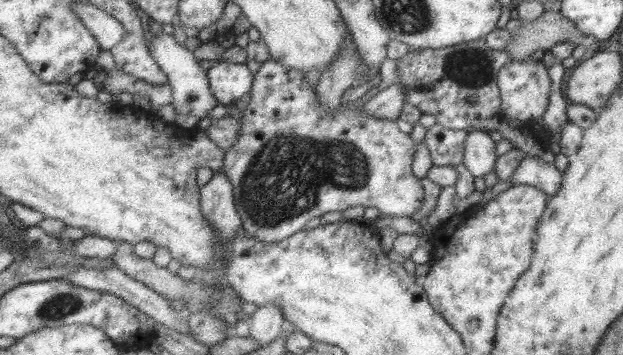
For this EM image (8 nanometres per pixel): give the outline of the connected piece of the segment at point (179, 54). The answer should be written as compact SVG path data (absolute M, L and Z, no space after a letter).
M165 32L152 36L150 50L155 61L167 73L169 78L168 84L171 84L171 87L174 89L172 107L176 111L176 114L187 114L187 116L193 114L193 116L201 116L201 118L209 117L211 110L215 106L218 106L220 102L213 95L208 71L203 70L203 66L195 58L195 54L191 50L188 50L185 44L179 44L173 38L173 35Z

